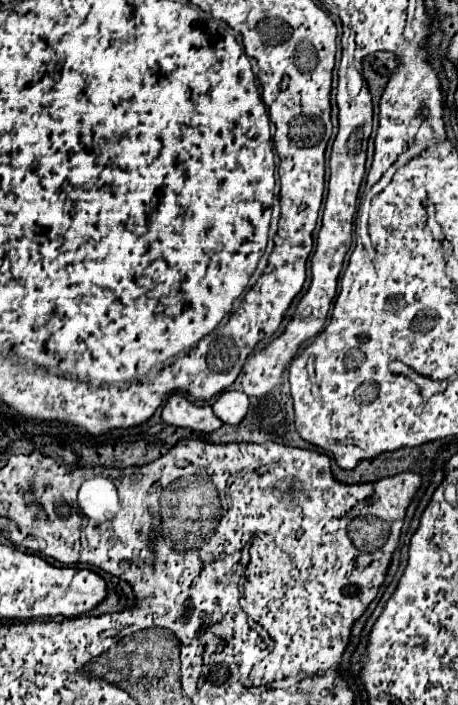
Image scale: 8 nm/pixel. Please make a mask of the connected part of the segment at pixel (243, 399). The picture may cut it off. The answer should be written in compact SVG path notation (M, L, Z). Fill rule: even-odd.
M224 390L214 400L212 410L224 424L238 424L248 412L248 396L242 390Z

